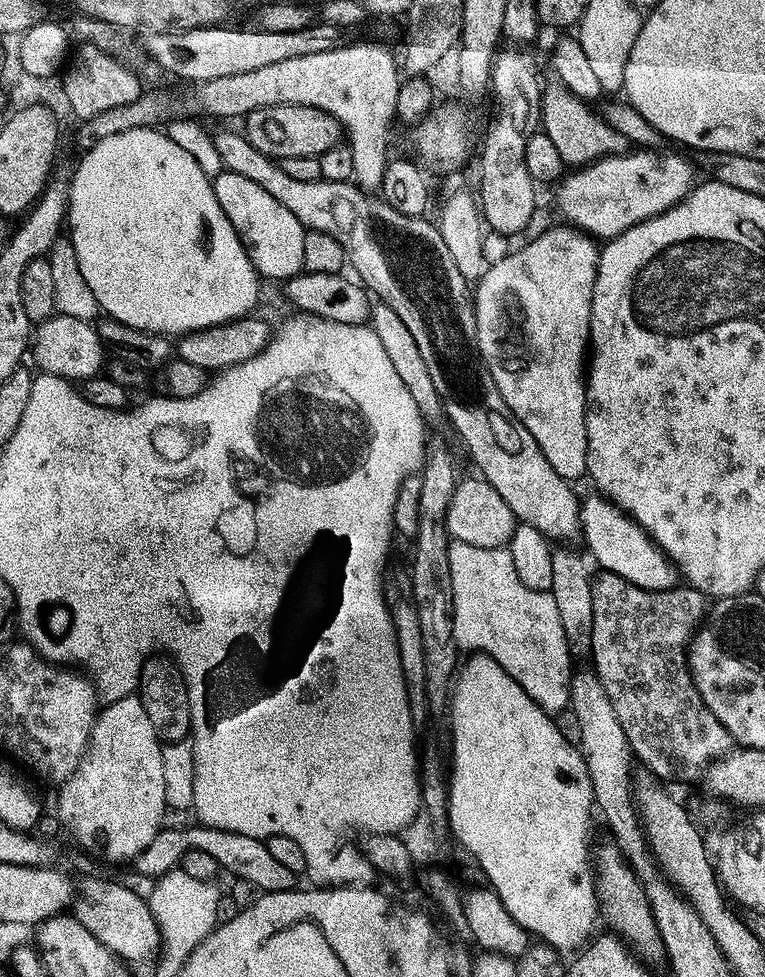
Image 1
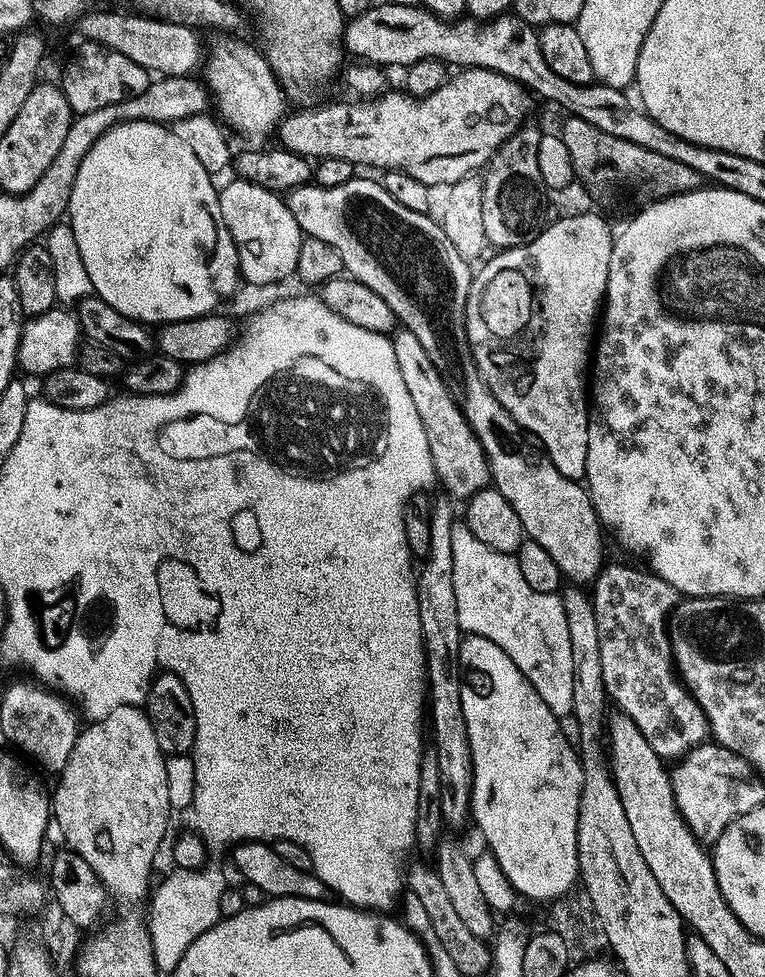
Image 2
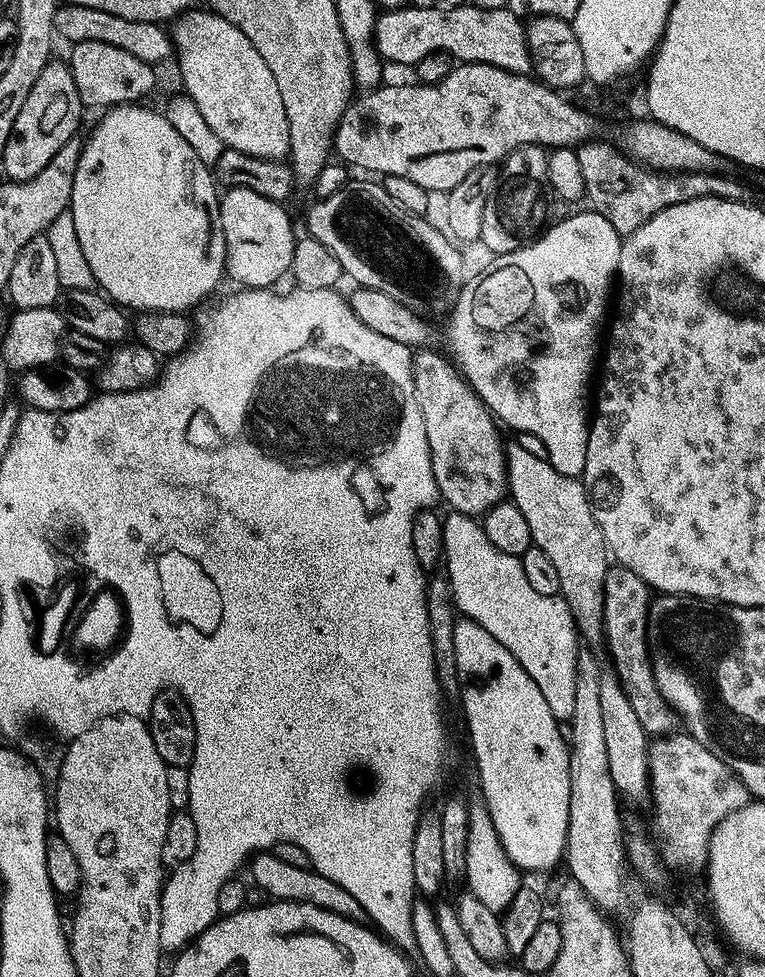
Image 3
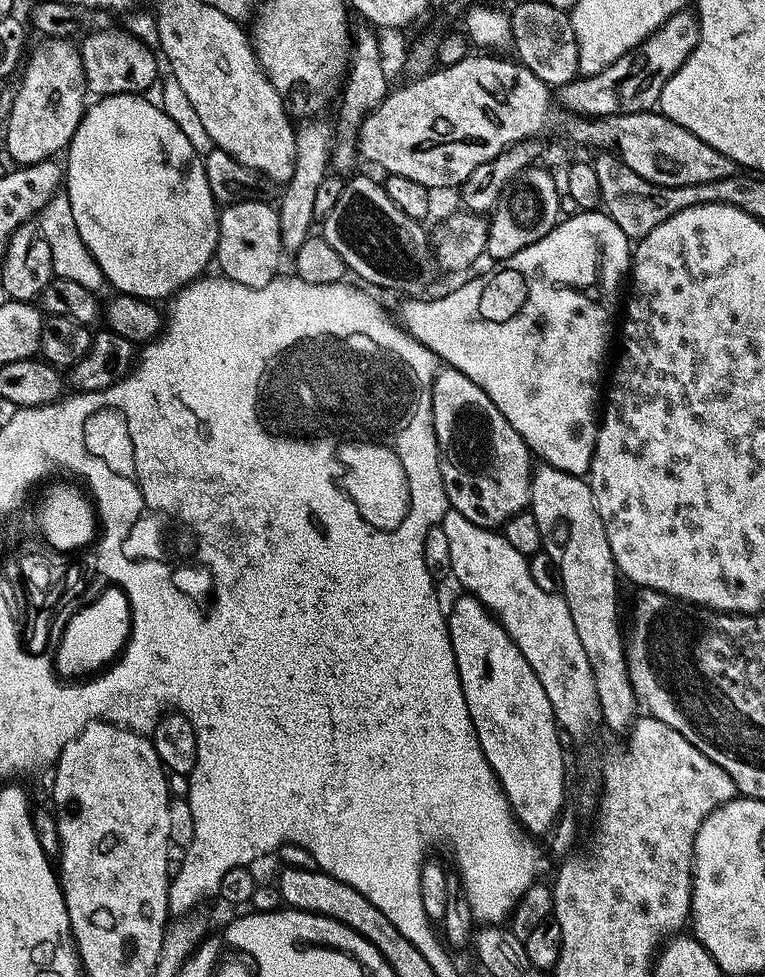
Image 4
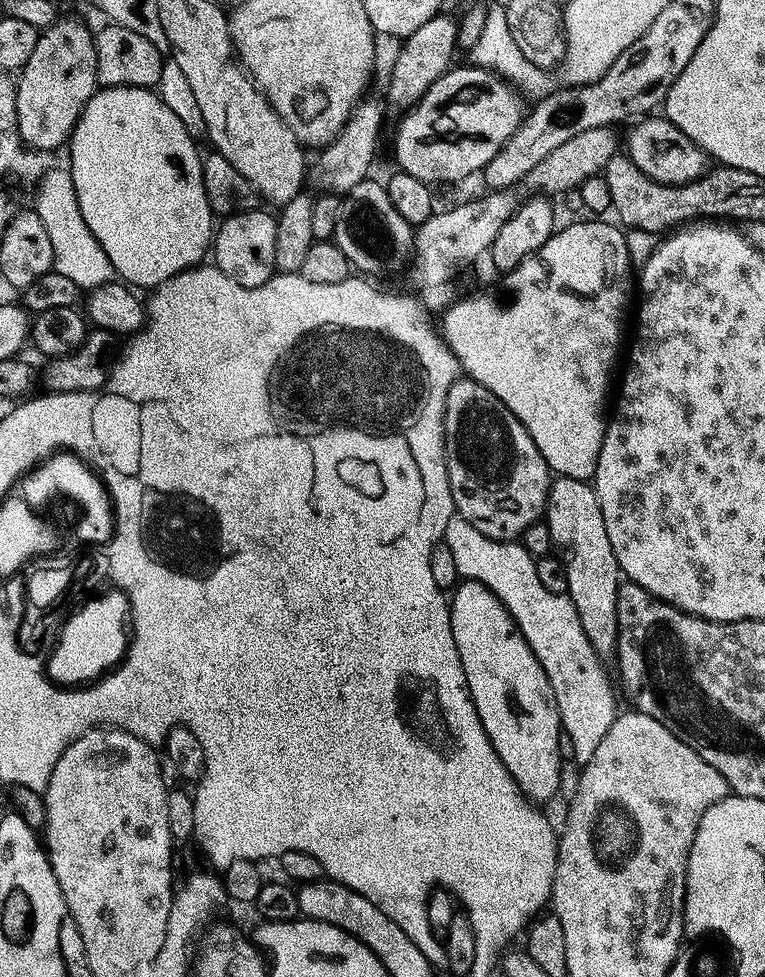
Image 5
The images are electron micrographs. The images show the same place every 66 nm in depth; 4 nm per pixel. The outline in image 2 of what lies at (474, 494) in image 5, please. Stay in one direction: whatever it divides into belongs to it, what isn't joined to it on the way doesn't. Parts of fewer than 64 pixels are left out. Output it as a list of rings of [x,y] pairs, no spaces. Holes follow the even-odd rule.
[[[401,334],[400,337],[395,337],[394,343],[398,370],[402,370],[402,382],[406,382],[410,398],[414,398],[414,410],[418,410],[422,426],[426,430],[426,438],[430,442],[436,479],[450,495],[471,498],[475,492],[481,492],[490,484],[488,460],[484,457],[482,446],[466,422],[453,389],[452,392],[448,389],[449,381],[440,375],[435,360],[428,357],[418,338]]]

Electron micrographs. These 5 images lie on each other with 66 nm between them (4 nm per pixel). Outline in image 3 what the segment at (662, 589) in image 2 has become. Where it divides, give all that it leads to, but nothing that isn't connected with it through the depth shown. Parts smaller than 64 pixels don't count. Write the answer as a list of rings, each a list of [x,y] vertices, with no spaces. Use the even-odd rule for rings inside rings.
[[[619,566],[609,567],[604,583],[604,644],[612,655],[611,667],[620,680],[638,722],[647,730],[649,737],[659,738],[671,733],[678,724],[677,713],[662,698],[652,673],[652,656],[648,647],[648,605],[650,589],[648,583],[634,570]]]

